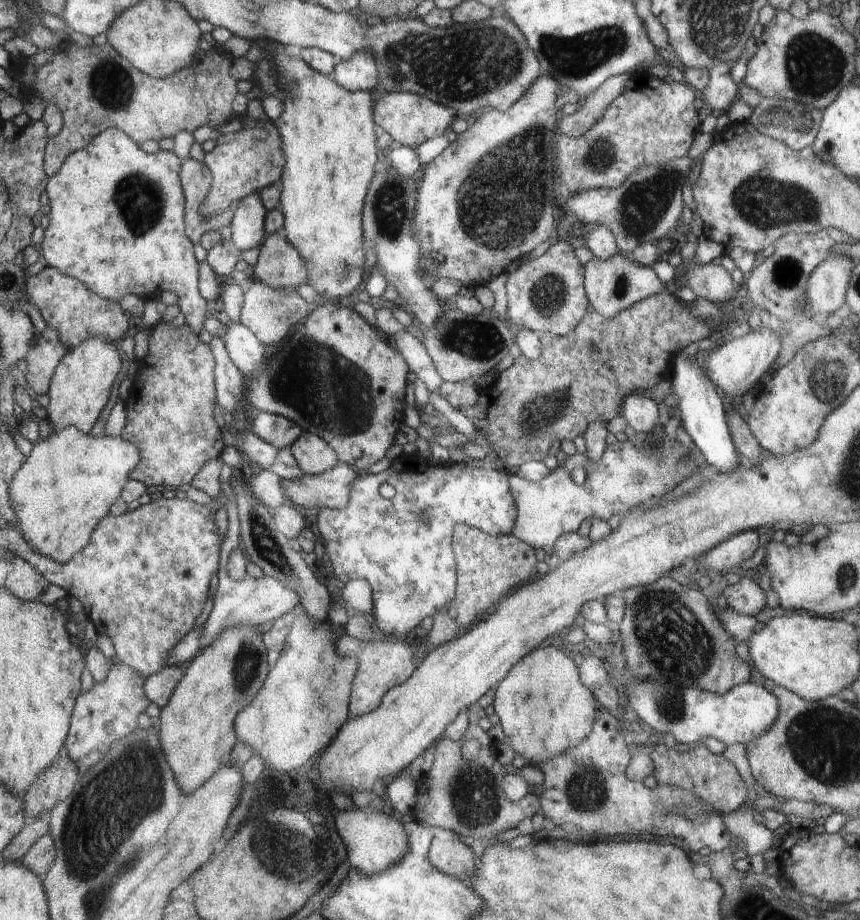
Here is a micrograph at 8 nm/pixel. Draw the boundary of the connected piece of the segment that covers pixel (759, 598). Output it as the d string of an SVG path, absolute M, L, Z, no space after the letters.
M743 576L739 582L728 585L723 591L728 607L738 614L754 617L766 607L766 594L752 578Z

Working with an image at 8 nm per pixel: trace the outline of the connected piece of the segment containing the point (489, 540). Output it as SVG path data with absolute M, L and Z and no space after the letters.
M457 524L453 532L454 540L453 553L457 556L458 568L458 600L456 602L456 620L457 626L462 630L466 629L482 620L488 618L488 610L494 608L502 598L510 594L510 590L518 584L528 582L530 576L536 574L536 556L532 545L525 544L512 534L503 536L493 536L485 533L478 528L470 525Z

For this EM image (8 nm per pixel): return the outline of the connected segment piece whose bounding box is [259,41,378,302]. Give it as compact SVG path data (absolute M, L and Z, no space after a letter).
M259 42L264 55L272 62L278 90L275 97L281 101L282 113L273 123L281 134L282 154L285 156L285 168L279 181L281 188L282 213L285 214L286 238L302 252L302 258L308 262L310 278L308 285L325 298L326 301L340 302L356 290L364 278L364 196L374 178L376 166L376 138L374 120L372 120L372 98L370 92L351 92L342 88L328 75L310 68L304 61L298 60L286 52L282 42Z

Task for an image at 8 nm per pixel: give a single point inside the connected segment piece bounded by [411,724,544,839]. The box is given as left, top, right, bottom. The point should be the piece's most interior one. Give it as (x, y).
(466, 797)

